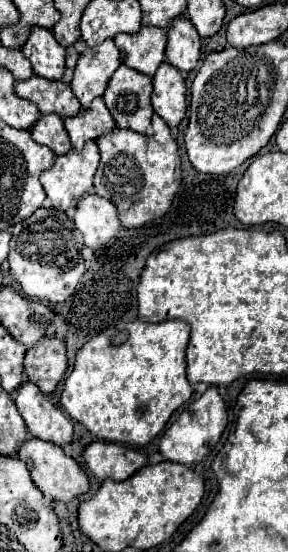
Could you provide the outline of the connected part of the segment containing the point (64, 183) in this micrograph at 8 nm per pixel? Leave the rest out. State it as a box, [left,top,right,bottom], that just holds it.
[41,142,99,212]

